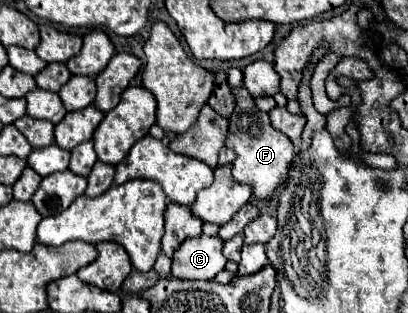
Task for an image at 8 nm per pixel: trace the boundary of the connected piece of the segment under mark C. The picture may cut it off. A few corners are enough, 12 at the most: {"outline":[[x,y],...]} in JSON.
{"outline":[[201,234],[173,256],[171,276],[213,280],[227,264],[223,240]]}

